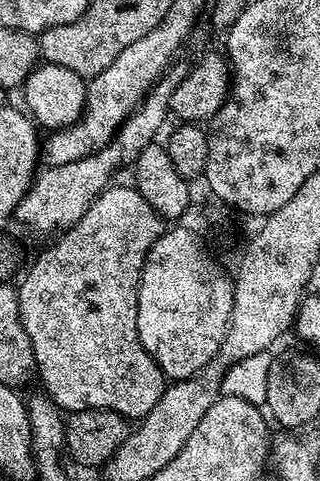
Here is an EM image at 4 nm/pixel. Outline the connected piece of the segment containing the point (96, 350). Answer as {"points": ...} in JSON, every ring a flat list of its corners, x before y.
{"points":[[112,185,105,189,92,202,90,209,86,209,84,216,73,227,63,232,55,240,57,243,53,247,46,248,33,261,32,268,28,271,28,276,21,283,18,283,20,293,18,305,22,313,22,325,26,329,26,337,30,337,30,345,34,349,34,357,36,358,35,374,38,376,38,379,40,375,41,381,44,382,43,390,62,412,117,411,119,415,123,415,129,421,139,421,144,418,146,413,150,413,150,409,154,409,154,405,158,405,158,397,162,397,166,386,166,376,162,373,160,366,154,361,154,357,150,357,150,353,146,353,146,349,138,337,138,289,140,288,140,274,144,268,144,262,148,256,149,249,154,245,156,238,160,236,162,217,154,209,150,209,150,201,146,201,146,197,142,197,142,193,138,193,135,186,116,186]]}

